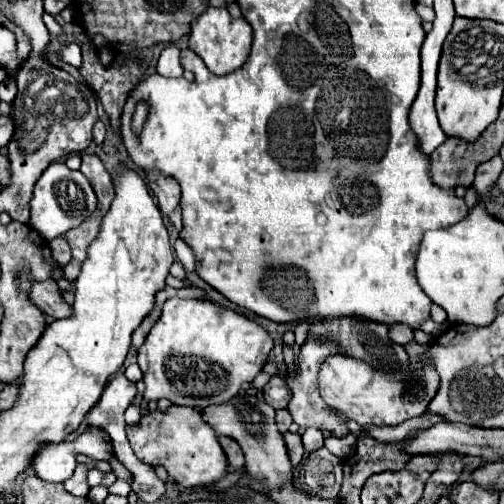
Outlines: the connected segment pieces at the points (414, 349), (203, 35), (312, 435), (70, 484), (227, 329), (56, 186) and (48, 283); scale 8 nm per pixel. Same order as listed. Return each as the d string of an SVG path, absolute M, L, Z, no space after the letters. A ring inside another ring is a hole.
M411 342L405 346L409 354L409 368L407 372L387 376L383 372L373 370L369 364L363 364L363 360L347 358L347 356L329 356L319 366L319 392L321 398L327 402L327 406L343 412L347 418L355 420L359 426L397 426L413 416L421 416L427 410L427 404L435 396L435 390L439 388L439 376L435 368L421 362L421 354L425 348L417 342Z
M209 6L201 16L191 22L189 34L189 48L205 62L205 66L213 74L229 74L235 68L243 66L249 56L253 40L253 30L245 18L233 18L227 8L213 8Z
M307 428L301 438L303 438L303 446L307 452L319 450L323 446L323 434L319 428Z
M77 464L75 474L65 482L65 488L75 494L75 496L87 496L89 494L89 484L87 484L87 472L89 466L87 464Z
M171 298L165 302L161 318L137 352L137 364L145 382L143 400L157 402L167 398L177 406L191 406L195 410L223 404L225 400L235 398L243 384L253 382L267 362L271 348L273 340L267 330L243 314L221 308L213 302Z
M55 160L37 180L29 206L31 206L29 216L31 228L35 228L45 240L53 240L65 230L77 228L97 208L97 198L89 180L79 170L69 170L65 162Z
M31 280L29 300L45 314L53 318L67 318L71 314L71 306L63 300L55 280Z

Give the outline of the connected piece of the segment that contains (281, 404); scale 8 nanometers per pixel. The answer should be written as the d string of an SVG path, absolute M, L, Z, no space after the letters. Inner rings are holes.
M273 376L269 380L269 384L263 388L263 396L265 396L265 402L273 408L285 408L291 400L291 390L285 382L285 378L281 376Z

